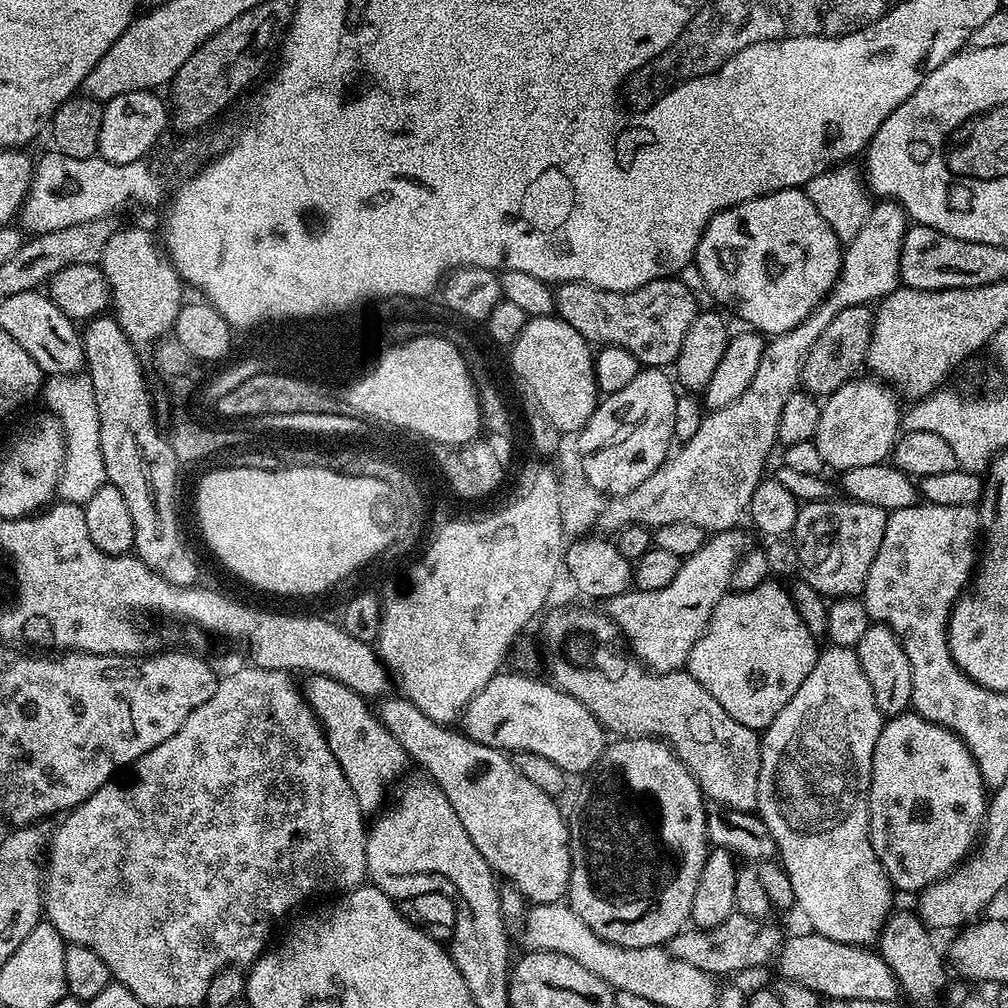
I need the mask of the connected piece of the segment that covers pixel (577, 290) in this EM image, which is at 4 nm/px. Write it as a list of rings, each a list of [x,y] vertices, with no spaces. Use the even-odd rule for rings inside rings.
[[[680,278],[655,280],[629,292],[602,290],[582,282],[570,282],[555,289],[555,315],[564,320],[593,346],[618,346],[630,350],[641,365],[667,369],[675,365],[682,338],[690,330],[698,311],[696,296]]]

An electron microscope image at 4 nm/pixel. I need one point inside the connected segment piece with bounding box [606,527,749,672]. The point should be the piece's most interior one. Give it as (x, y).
(660, 627)

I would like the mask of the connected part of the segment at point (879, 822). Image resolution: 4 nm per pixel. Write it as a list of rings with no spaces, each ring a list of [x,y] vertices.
[[[914,710],[885,719],[884,728],[878,734],[878,742],[874,746],[874,758],[872,759],[872,781],[868,791],[868,833],[870,834],[870,842],[874,846],[874,854],[878,854],[885,874],[892,881],[893,889],[900,891],[901,888],[904,892],[919,894],[926,886],[930,886],[936,880],[941,880],[947,872],[955,870],[957,864],[963,864],[978,843],[978,837],[982,832],[982,821],[988,811],[989,799],[984,779],[970,754],[970,750],[950,729],[922,718]]]

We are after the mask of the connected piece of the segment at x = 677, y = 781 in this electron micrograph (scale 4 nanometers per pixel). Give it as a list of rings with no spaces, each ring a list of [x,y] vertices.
[[[633,736],[620,738],[617,744],[609,743],[596,763],[594,771],[587,777],[584,789],[576,800],[576,809],[570,812],[570,843],[572,845],[572,869],[570,870],[570,882],[566,903],[569,908],[602,938],[611,944],[617,944],[623,948],[658,948],[667,945],[668,941],[685,931],[689,927],[694,906],[694,889],[698,887],[698,878],[702,874],[702,866],[706,862],[710,851],[708,839],[708,808],[706,797],[700,788],[700,783],[690,774],[690,770],[676,756],[676,751],[651,736]]]

